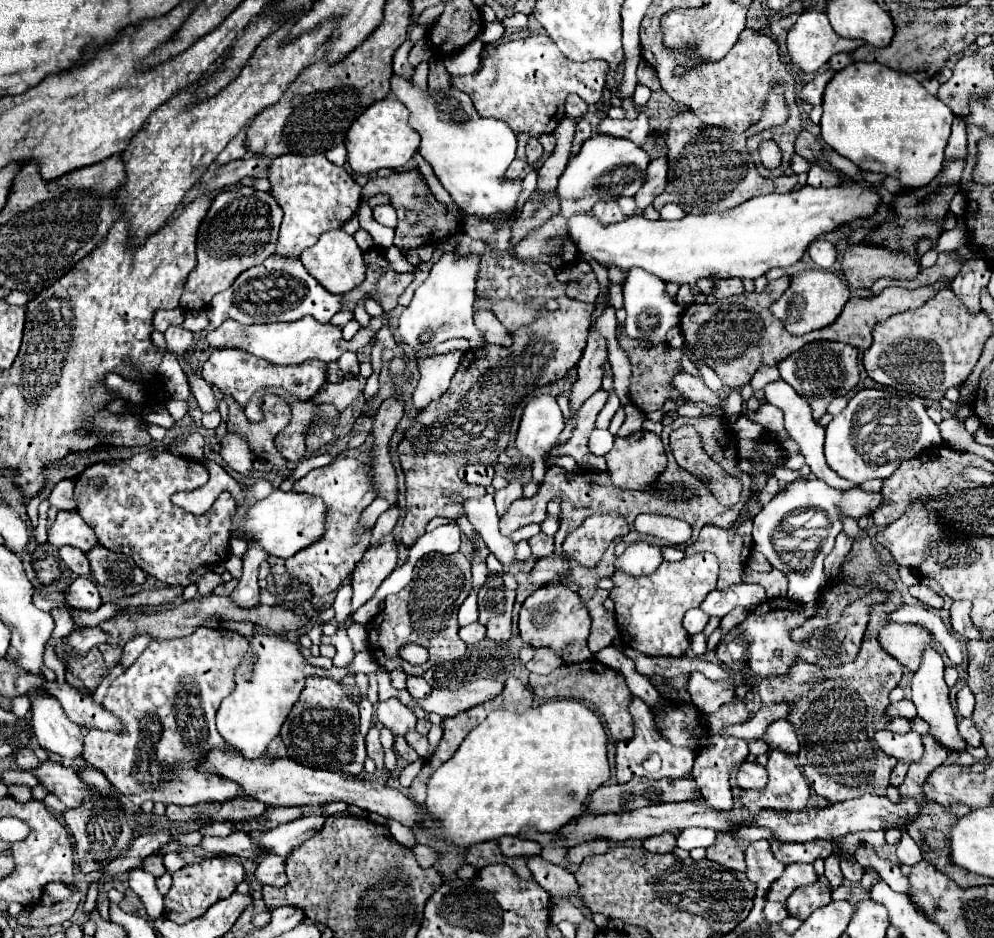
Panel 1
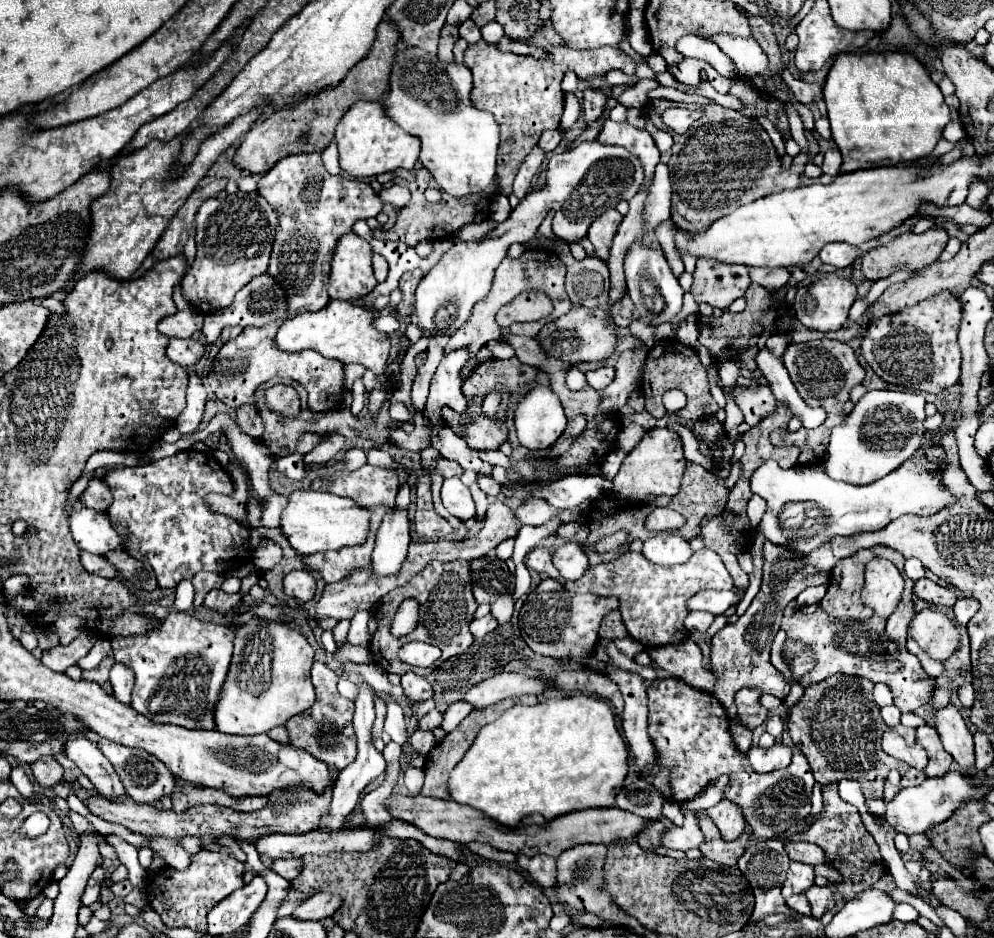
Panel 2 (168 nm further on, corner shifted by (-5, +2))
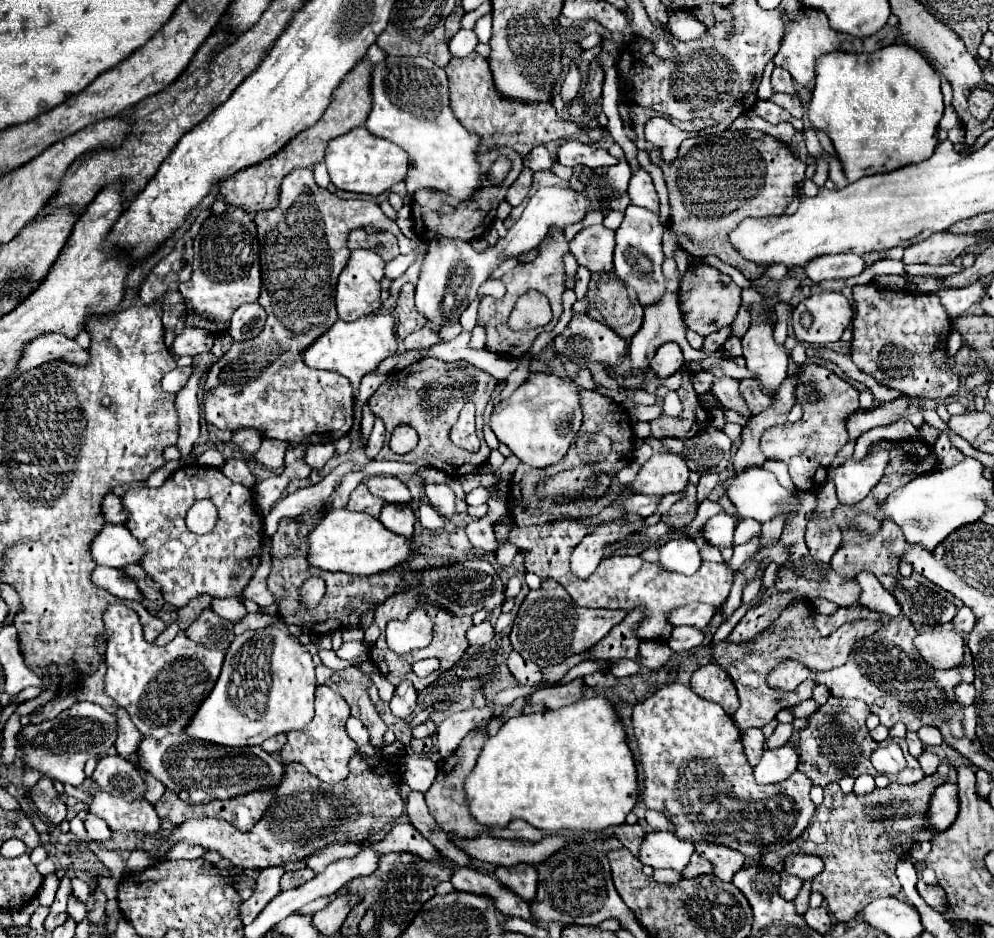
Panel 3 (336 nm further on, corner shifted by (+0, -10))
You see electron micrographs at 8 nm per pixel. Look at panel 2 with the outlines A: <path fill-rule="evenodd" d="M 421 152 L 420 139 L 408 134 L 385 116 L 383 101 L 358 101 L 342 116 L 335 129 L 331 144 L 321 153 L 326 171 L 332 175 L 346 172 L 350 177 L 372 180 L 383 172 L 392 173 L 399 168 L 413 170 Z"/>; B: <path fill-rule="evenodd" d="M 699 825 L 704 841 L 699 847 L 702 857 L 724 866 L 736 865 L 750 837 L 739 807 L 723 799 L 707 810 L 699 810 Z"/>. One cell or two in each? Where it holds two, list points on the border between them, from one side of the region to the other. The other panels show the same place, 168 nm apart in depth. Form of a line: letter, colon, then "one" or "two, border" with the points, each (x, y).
A: two, border (333, 140), (337, 148), (338, 165), (341, 170)
B: two, border (705, 810), (705, 816), (718, 830), (723, 840), (734, 841), (743, 832), (747, 832)

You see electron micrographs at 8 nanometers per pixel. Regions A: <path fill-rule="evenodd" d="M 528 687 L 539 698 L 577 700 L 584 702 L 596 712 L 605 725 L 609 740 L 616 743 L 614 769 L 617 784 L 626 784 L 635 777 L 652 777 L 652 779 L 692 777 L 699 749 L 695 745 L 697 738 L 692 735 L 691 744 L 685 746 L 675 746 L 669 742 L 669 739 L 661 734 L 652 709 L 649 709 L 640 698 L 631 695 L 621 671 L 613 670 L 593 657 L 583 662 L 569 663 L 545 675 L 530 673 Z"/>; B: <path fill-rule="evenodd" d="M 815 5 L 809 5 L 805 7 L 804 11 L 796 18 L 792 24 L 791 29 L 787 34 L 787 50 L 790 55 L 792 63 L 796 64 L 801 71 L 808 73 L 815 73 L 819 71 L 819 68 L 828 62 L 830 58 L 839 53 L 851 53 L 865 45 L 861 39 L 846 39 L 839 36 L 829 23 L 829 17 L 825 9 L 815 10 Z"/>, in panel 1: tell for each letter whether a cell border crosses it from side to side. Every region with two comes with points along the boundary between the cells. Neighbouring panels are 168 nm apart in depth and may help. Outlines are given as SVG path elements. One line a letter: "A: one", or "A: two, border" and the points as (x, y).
A: two, border (634, 697), (628, 707), (633, 721), (633, 734), (628, 739), (615, 742)
B: one

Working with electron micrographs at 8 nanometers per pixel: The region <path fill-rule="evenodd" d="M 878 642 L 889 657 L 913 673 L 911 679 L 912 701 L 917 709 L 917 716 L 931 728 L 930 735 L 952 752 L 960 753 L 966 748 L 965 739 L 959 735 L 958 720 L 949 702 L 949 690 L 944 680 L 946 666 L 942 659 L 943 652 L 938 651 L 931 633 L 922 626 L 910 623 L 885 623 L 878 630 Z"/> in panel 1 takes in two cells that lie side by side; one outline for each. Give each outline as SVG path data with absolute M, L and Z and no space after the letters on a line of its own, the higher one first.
M885 623L878 630L878 642L889 657L911 672L920 666L924 647L934 644L930 632L910 623Z
M935 644L926 645L922 650L922 658L920 666L913 673L911 679L912 701L917 709L917 716L922 718L931 728L930 735L952 752L960 753L966 748L965 739L959 735L958 720L955 717L955 712L949 702L949 690L944 680L944 671L946 666L942 659L943 652L938 651Z

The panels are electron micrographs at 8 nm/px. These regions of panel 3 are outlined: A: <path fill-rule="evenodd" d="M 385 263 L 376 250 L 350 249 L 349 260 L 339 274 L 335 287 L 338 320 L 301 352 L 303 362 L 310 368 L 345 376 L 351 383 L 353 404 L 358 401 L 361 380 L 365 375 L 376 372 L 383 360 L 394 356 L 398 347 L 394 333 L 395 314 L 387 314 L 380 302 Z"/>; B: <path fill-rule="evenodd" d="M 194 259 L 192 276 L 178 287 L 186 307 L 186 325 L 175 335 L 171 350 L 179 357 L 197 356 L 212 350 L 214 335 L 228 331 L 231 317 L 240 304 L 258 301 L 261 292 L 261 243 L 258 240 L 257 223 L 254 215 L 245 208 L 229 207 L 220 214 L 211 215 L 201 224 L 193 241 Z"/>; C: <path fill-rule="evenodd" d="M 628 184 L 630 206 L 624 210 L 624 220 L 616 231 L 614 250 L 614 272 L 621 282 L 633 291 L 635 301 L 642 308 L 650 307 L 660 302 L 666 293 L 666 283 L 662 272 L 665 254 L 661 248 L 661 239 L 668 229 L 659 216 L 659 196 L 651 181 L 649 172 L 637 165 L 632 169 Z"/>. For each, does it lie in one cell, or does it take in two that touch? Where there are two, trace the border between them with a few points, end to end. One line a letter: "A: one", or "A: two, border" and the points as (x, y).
A: two, border (382, 310), (377, 310), (352, 321), (338, 319)
B: two, border (186, 325), (201, 327), (214, 334)
C: two, border (630, 205), (640, 205), (657, 211)

